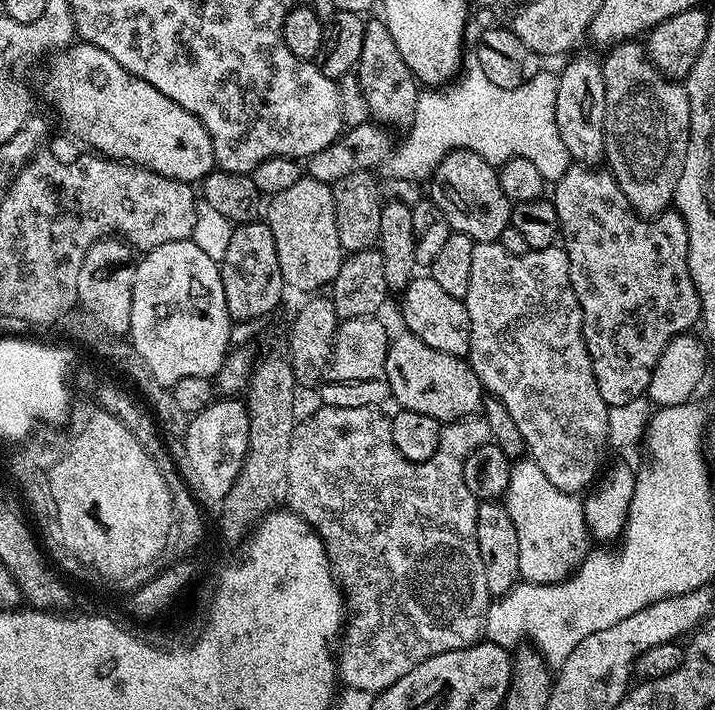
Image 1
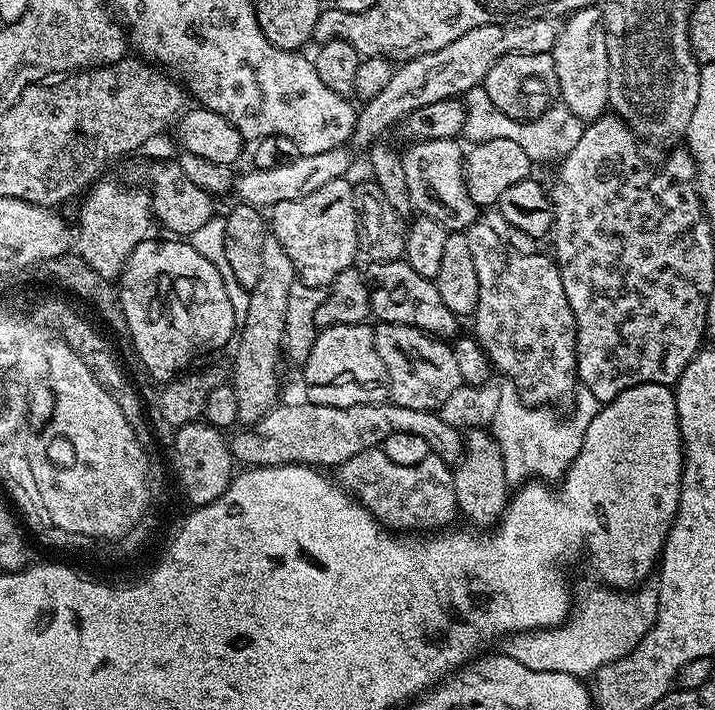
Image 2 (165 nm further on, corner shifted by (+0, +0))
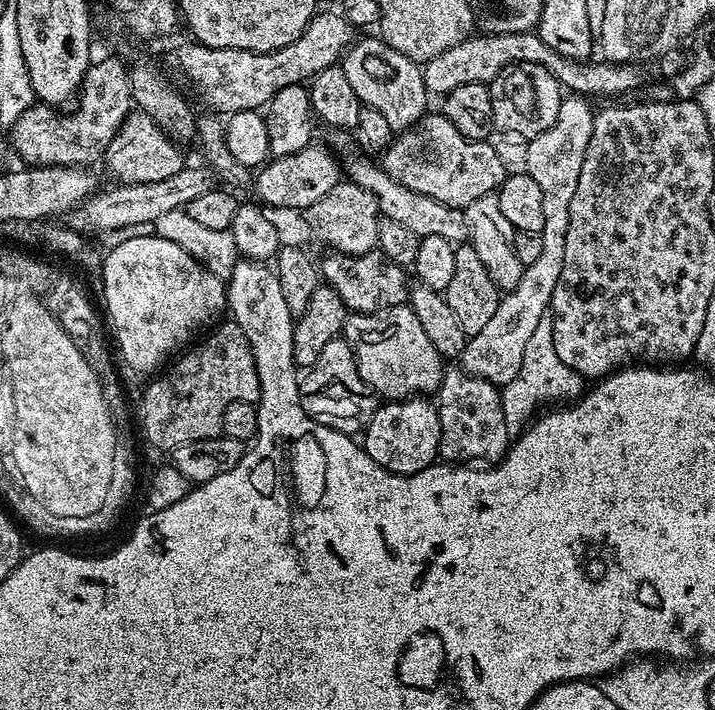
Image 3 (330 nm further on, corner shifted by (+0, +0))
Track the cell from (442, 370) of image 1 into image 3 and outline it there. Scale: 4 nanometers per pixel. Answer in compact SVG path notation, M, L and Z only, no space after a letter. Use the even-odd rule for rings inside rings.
M407 303L380 312L351 313L344 322L342 336L352 347L362 382L371 386L377 397L407 400L421 394L435 394L440 389L445 357L434 350L434 342L426 338L418 318L414 318L414 310Z

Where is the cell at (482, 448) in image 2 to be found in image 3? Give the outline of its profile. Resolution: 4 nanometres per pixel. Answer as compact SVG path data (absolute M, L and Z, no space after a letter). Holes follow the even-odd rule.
M459 366L445 367L444 377L440 383L440 389L434 394L434 403L438 410L438 422L440 423L440 456L448 462L498 462L504 457L504 453L510 447L510 437L506 428L506 421L502 414L502 398L500 397L501 389L497 385L486 382L477 376L471 376L469 372L465 372Z

